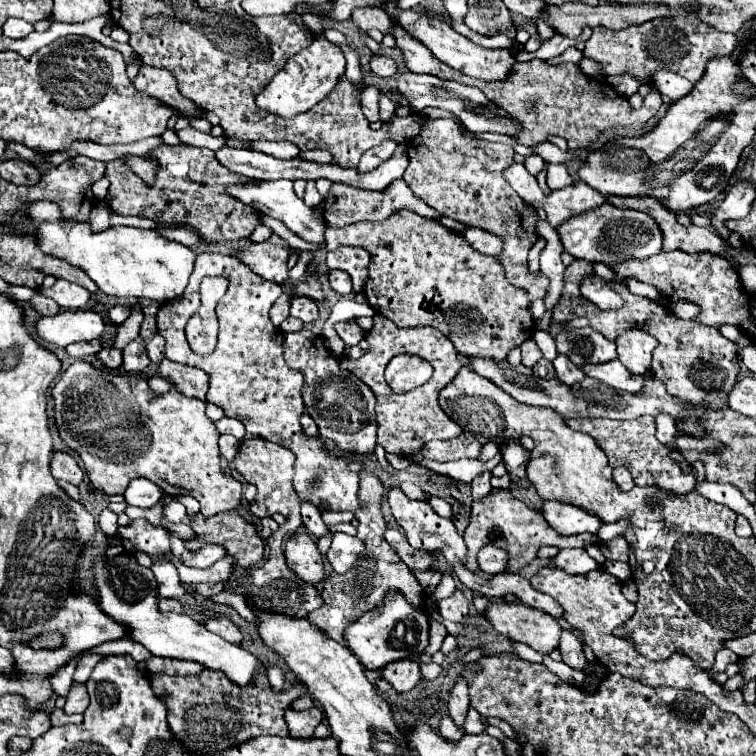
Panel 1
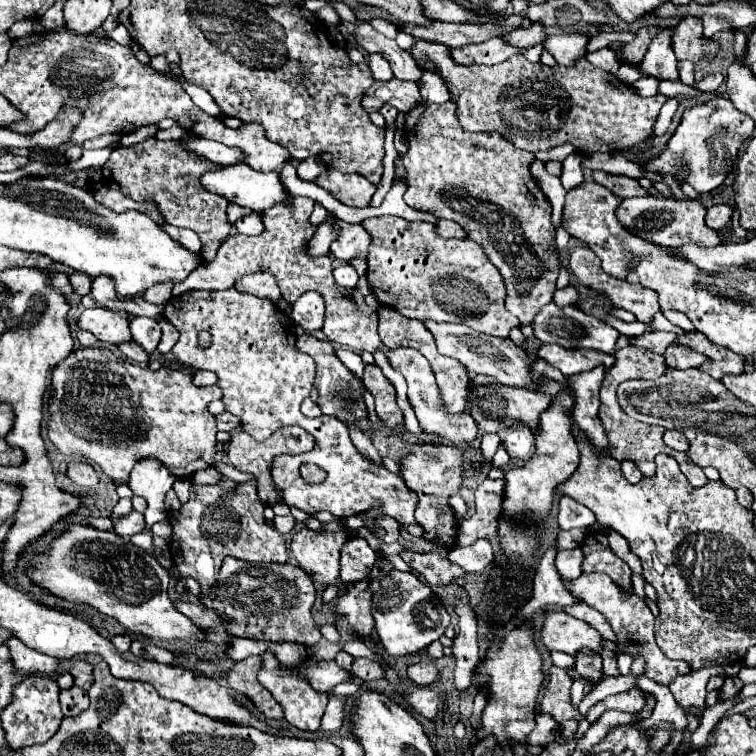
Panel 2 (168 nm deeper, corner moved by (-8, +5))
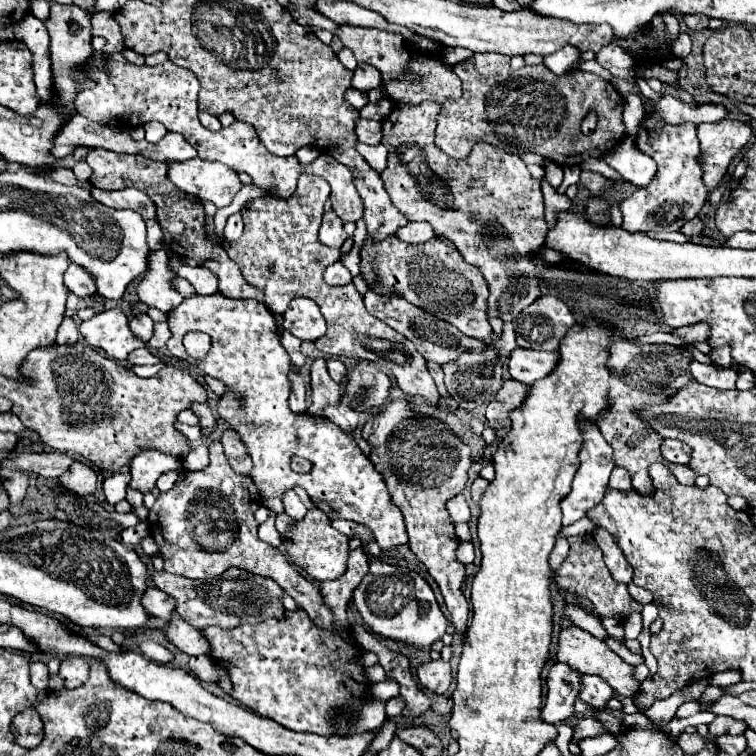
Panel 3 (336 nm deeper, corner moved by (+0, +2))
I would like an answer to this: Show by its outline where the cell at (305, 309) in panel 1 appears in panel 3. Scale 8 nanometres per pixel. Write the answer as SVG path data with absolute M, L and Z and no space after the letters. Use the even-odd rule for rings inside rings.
M293 298L283 314L281 326L299 340L317 340L327 332L319 306L309 298Z

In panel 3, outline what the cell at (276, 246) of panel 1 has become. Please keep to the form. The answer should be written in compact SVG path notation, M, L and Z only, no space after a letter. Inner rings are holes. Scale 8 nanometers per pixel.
M301 174L299 188L289 200L255 198L241 208L241 216L245 222L243 236L237 242L225 242L225 252L231 260L237 262L247 284L261 288L261 292L265 294L265 306L271 312L281 314L285 310L285 304L289 304L295 296L311 298L321 308L327 320L327 332L315 342L315 346L323 354L377 362L381 368L385 368L385 372L393 374L399 388L409 398L421 396L431 406L437 406L439 392L433 384L433 378L429 376L425 358L417 352L417 348L413 348L413 342L389 328L385 322L371 316L363 304L363 294L357 292L355 284L325 284L325 268L341 258L339 249L323 246L317 240L323 206L329 198L329 192L329 184L319 176L315 180L315 176L311 174Z

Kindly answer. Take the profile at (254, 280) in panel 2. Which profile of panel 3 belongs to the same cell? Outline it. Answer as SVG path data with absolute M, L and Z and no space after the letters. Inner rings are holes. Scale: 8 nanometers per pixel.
M91 150L85 158L85 162L91 166L93 174L89 178L89 182L95 188L101 190L121 190L123 186L135 186L137 190L145 190L145 194L153 200L155 208L157 208L157 220L159 226L163 230L163 244L165 248L169 248L171 254L181 256L181 258L193 258L197 260L201 266L209 268L213 274L219 276L219 290L229 296L229 298L255 298L255 300L263 300L261 290L249 286L245 282L245 278L241 276L239 266L227 256L227 252L213 244L211 240L207 240L203 224L205 224L205 212L203 212L203 204L199 202L199 198L189 196L185 192L181 192L177 186L173 186L167 178L167 166L163 162L155 162L143 156L133 156L133 154L115 154L109 150Z

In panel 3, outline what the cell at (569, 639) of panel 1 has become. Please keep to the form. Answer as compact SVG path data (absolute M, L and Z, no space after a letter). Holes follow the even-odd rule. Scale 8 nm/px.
M583 676L583 692L579 694L579 698L585 704L603 708L613 698L613 688L609 688L609 684L605 684L605 680L601 680L599 676Z

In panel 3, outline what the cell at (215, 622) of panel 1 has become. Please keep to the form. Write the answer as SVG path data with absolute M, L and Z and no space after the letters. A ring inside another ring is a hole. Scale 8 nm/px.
M149 586L145 588L145 598L141 598L141 604L145 604L145 610L157 618L169 620L173 612L173 598L169 598L165 592Z

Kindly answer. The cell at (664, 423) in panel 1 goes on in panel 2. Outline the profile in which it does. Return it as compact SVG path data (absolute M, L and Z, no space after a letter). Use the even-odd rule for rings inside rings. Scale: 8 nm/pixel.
M677 429L665 431L665 443L667 443L671 449L675 449L675 451L687 451L687 447L689 447L685 435L683 435L681 431L677 431Z

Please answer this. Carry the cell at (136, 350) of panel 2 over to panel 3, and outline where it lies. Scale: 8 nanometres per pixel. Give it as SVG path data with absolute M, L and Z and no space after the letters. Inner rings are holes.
M141 348L141 350L133 350L127 358L127 364L133 366L133 364L159 364L161 360L157 356L153 356L147 348Z

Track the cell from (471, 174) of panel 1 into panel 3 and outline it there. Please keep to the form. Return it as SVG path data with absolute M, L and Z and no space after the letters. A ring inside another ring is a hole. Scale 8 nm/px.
M423 102L419 106L397 104L393 112L381 122L381 144L387 148L387 168L379 174L393 204L409 218L429 222L437 238L451 240L465 262L479 268L489 284L487 312L503 322L511 322L529 304L539 298L539 280L535 278L537 262L529 256L545 242L545 212L539 180L535 180L525 162L517 154L509 154L493 144L477 142L465 160L455 160L435 146L435 124L441 106L437 102Z

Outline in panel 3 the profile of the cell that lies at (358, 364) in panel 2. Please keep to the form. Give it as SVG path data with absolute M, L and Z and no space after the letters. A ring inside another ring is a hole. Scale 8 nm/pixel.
M338 359L327 360L327 369L329 375L338 384L341 384L346 380L348 372L347 369L345 368L346 368L345 365Z

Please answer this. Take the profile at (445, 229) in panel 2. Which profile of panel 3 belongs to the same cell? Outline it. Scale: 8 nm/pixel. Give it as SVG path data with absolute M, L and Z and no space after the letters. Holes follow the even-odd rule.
M409 222L407 226L399 228L399 230L395 232L395 236L397 236L399 240L409 242L409 244L419 244L419 242L427 242L427 240L437 238L437 236L433 234L433 228L431 228L429 224L425 224L425 222Z

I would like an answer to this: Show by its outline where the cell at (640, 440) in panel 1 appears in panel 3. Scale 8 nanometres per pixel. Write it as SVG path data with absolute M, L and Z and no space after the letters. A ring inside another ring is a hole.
M627 340L613 342L611 346L611 356L609 356L609 372L611 372L611 390L609 390L609 402L611 410L607 416L601 416L599 430L603 438L609 442L613 448L613 462L615 466L623 466L629 470L633 478L633 488L641 496L653 494L653 484L649 478L649 466L653 462L661 462L665 466L671 466L673 476L677 478L679 484L691 486L695 484L695 472L691 468L679 466L679 464L667 464L661 456L659 444L663 438L645 424L645 420L637 414L637 408L645 406L645 400L663 400L663 392L679 392L685 388L685 384L693 382L689 376L689 360L693 360L693 354L689 350L681 350L669 344L643 344L635 346L629 344Z

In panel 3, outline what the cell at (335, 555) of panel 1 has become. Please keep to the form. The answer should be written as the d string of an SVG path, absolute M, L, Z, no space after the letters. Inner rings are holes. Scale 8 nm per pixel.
M357 548L349 554L347 560L347 572L333 580L333 582L319 582L319 592L323 596L325 606L331 608L333 612L333 630L323 630L313 620L309 614L301 608L297 610L285 610L285 620L263 620L261 624L247 624L247 626L237 626L231 630L221 630L217 626L209 626L203 632L203 636L211 644L211 658L217 666L229 672L231 676L231 698L237 700L241 706L249 708L251 712L271 718L279 724L283 724L289 730L297 732L309 732L309 734L319 734L319 736L335 736L337 732L337 722L335 718L341 714L351 714L359 716L361 712L361 700L369 694L369 678L365 674L365 668L361 664L363 650L359 644L349 636L341 638L339 628L349 630L349 618L347 618L347 604L353 596L353 590L357 584L363 580L363 576L369 572L369 558L363 548Z

